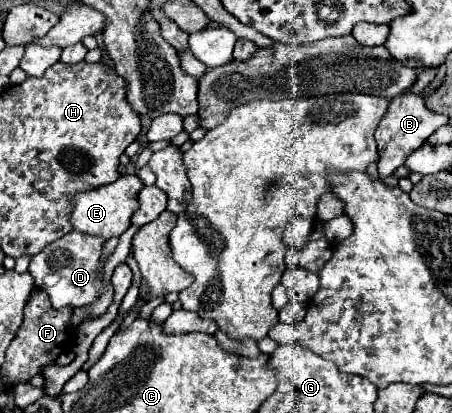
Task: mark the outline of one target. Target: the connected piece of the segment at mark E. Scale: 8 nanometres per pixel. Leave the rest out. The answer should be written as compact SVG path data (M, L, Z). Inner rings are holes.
M122 174L112 184L76 194L76 198L74 198L76 204L74 204L74 212L72 212L74 230L84 232L84 234L96 234L96 236L102 236L104 240L110 240L112 236L120 236L130 226L130 218L138 208L136 196L142 188L144 188L144 184L136 174Z

